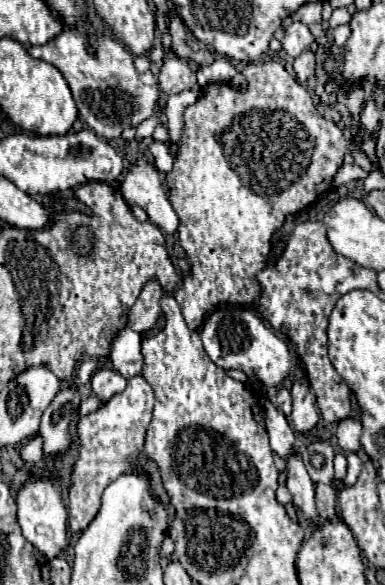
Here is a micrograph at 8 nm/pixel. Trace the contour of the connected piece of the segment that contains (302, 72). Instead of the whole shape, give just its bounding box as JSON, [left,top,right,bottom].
[294,49,314,83]

